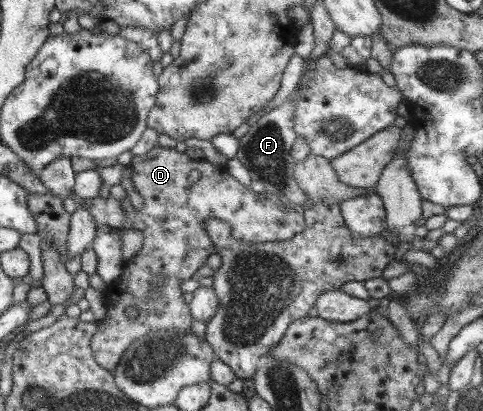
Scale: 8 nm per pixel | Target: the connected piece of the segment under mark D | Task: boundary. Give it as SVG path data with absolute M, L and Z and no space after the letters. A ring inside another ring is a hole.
M159 145L151 149L146 155L133 157L131 161L133 174L131 180L138 193L144 199L141 210L133 208L128 196L120 200L121 206L126 212L126 229L138 229L142 231L144 239L141 250L125 264L126 275L126 307L136 307L139 314L135 319L106 319L104 323L98 323L97 332L93 335L91 348L98 365L108 372L116 370L123 353L128 346L139 337L161 329L190 330L193 317L189 305L184 302L180 283L192 278L197 269L206 263L211 253L219 253L217 247L208 235L205 221L216 218L225 221L235 240L248 243L264 243L284 241L293 238L306 228L306 219L298 208L286 207L271 196L254 192L250 187L238 182L226 166L214 166L205 159L196 159L190 152L178 152L176 149L168 149ZM192 170L198 170L201 174L198 182L190 184L188 174ZM155 281L161 283L160 288L152 288ZM149 293L159 293L157 298L149 300Z

